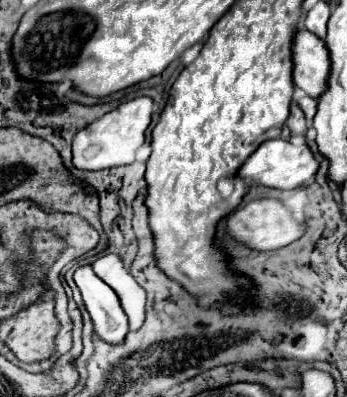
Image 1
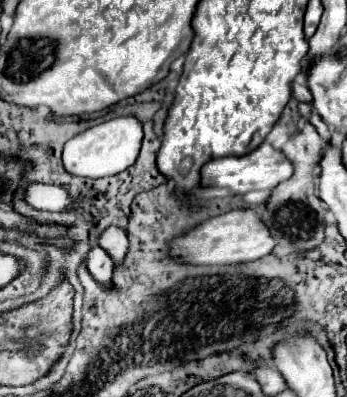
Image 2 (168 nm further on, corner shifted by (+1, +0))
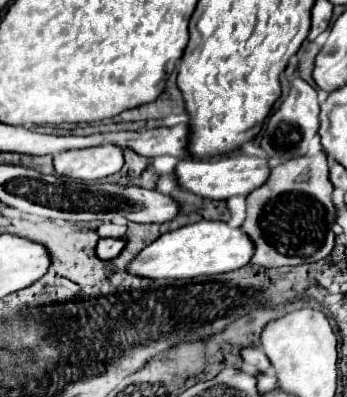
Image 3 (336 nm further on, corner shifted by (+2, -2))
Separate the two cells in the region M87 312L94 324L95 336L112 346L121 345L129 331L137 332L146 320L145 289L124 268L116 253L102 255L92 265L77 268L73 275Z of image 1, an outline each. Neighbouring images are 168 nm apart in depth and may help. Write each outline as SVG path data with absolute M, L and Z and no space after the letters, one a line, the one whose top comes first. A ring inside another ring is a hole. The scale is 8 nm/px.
M116 253L102 255L92 264L93 272L117 294L127 315L131 332L137 332L146 320L145 289L124 268L122 257Z
M92 265L77 268L73 280L93 321L95 336L112 346L121 345L130 330L115 291L95 275Z

